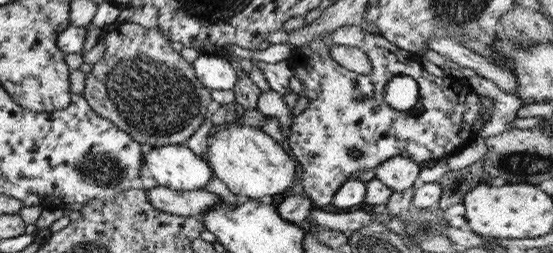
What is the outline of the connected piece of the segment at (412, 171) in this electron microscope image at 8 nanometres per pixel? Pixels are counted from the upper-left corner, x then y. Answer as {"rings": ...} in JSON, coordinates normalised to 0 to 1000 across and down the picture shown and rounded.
{"rings":[[[709,617],[689,640],[676,668],[676,700],[696,723],[709,759],[725,759],[754,723],[754,684],[759,664],[754,644],[731,617]]]}

